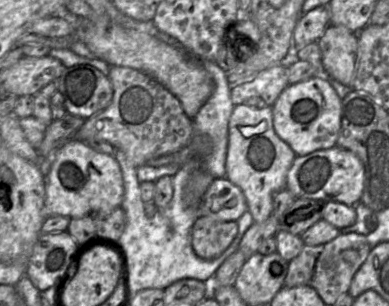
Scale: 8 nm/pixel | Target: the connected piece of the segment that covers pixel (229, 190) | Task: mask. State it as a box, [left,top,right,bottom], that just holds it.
[198,178,247,222]

